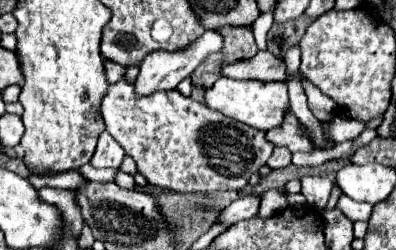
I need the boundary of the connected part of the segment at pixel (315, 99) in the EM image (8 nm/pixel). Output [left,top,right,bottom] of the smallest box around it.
[302,78,336,122]

